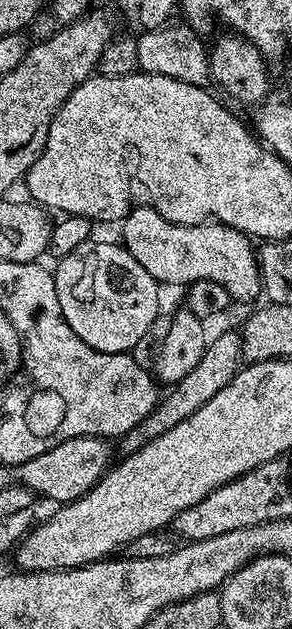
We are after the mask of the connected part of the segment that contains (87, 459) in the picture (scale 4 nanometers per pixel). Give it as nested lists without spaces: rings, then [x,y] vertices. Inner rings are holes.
[[[98,436],[70,438],[46,454],[38,454],[38,458],[30,458],[30,462],[19,465],[19,483],[37,497],[49,496],[50,499],[57,500],[55,503],[60,506],[71,504],[73,500],[87,494],[108,471],[108,444],[107,439]]]

